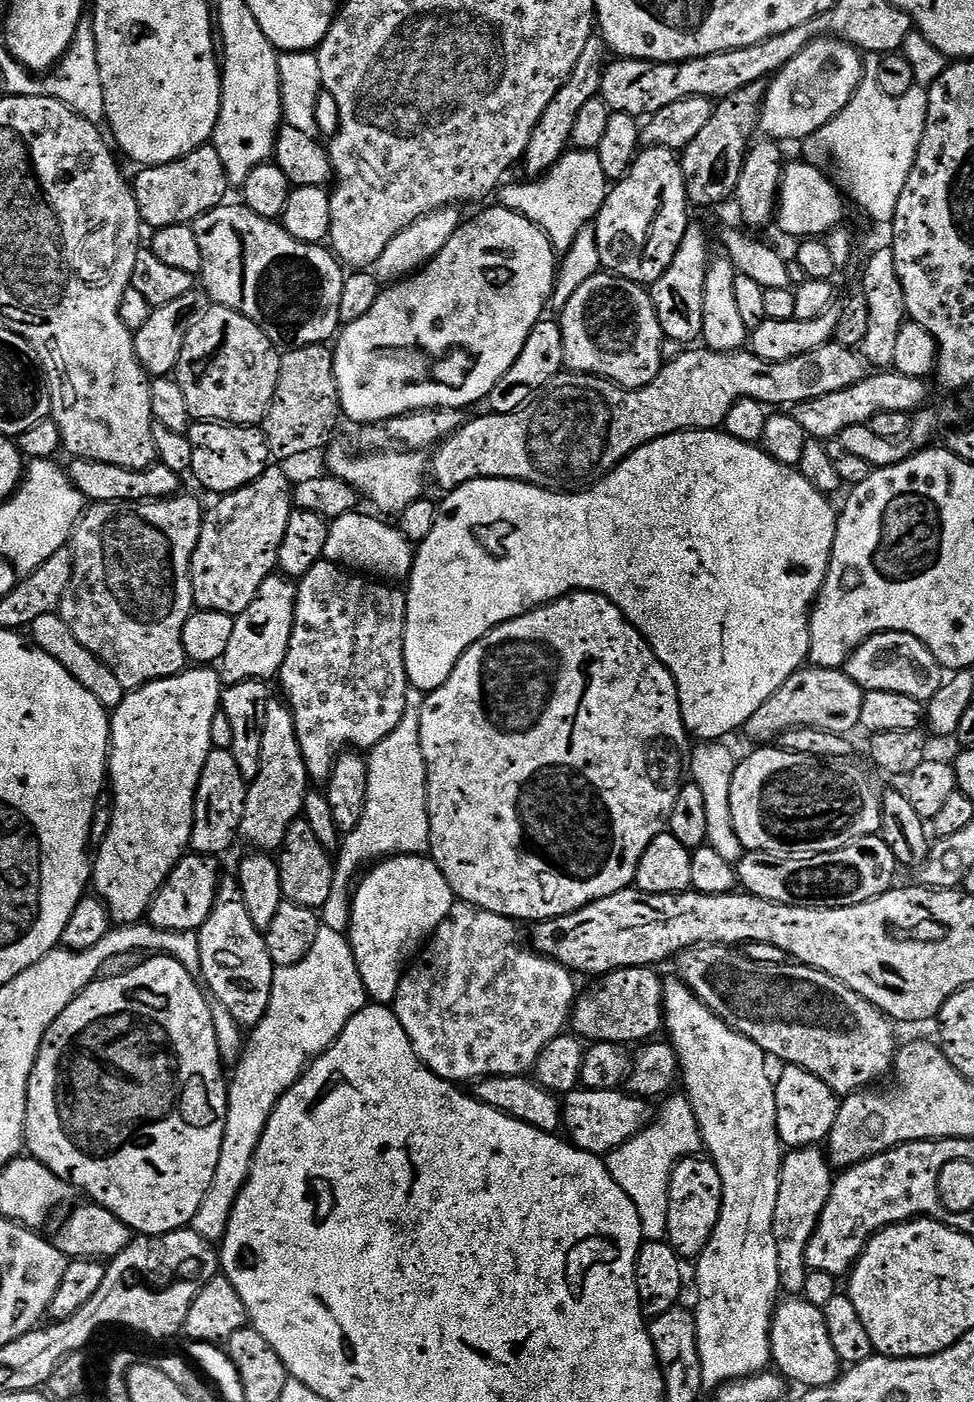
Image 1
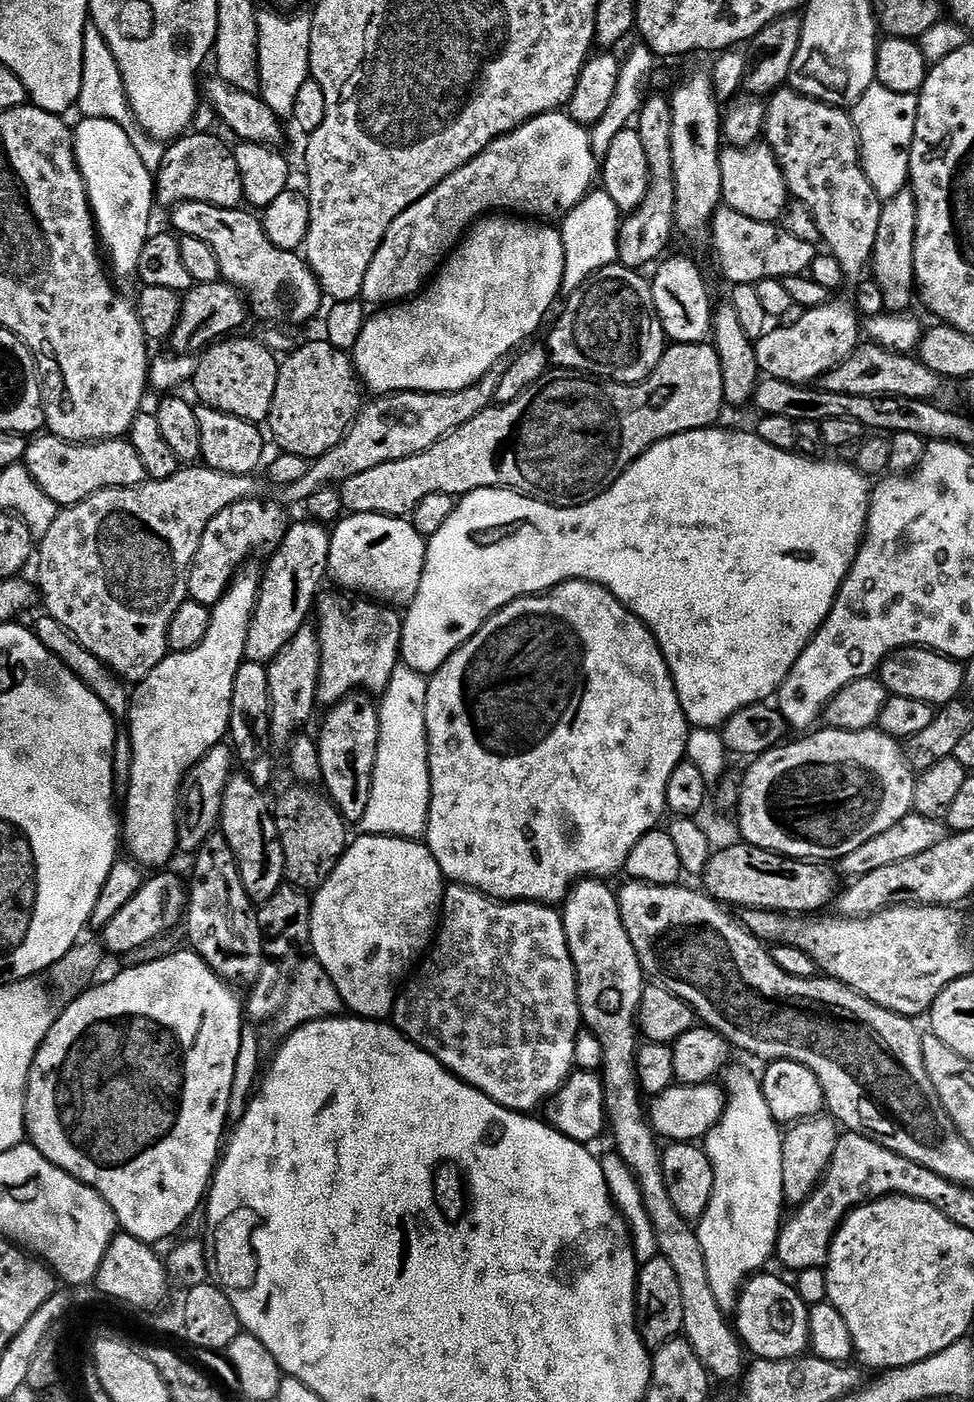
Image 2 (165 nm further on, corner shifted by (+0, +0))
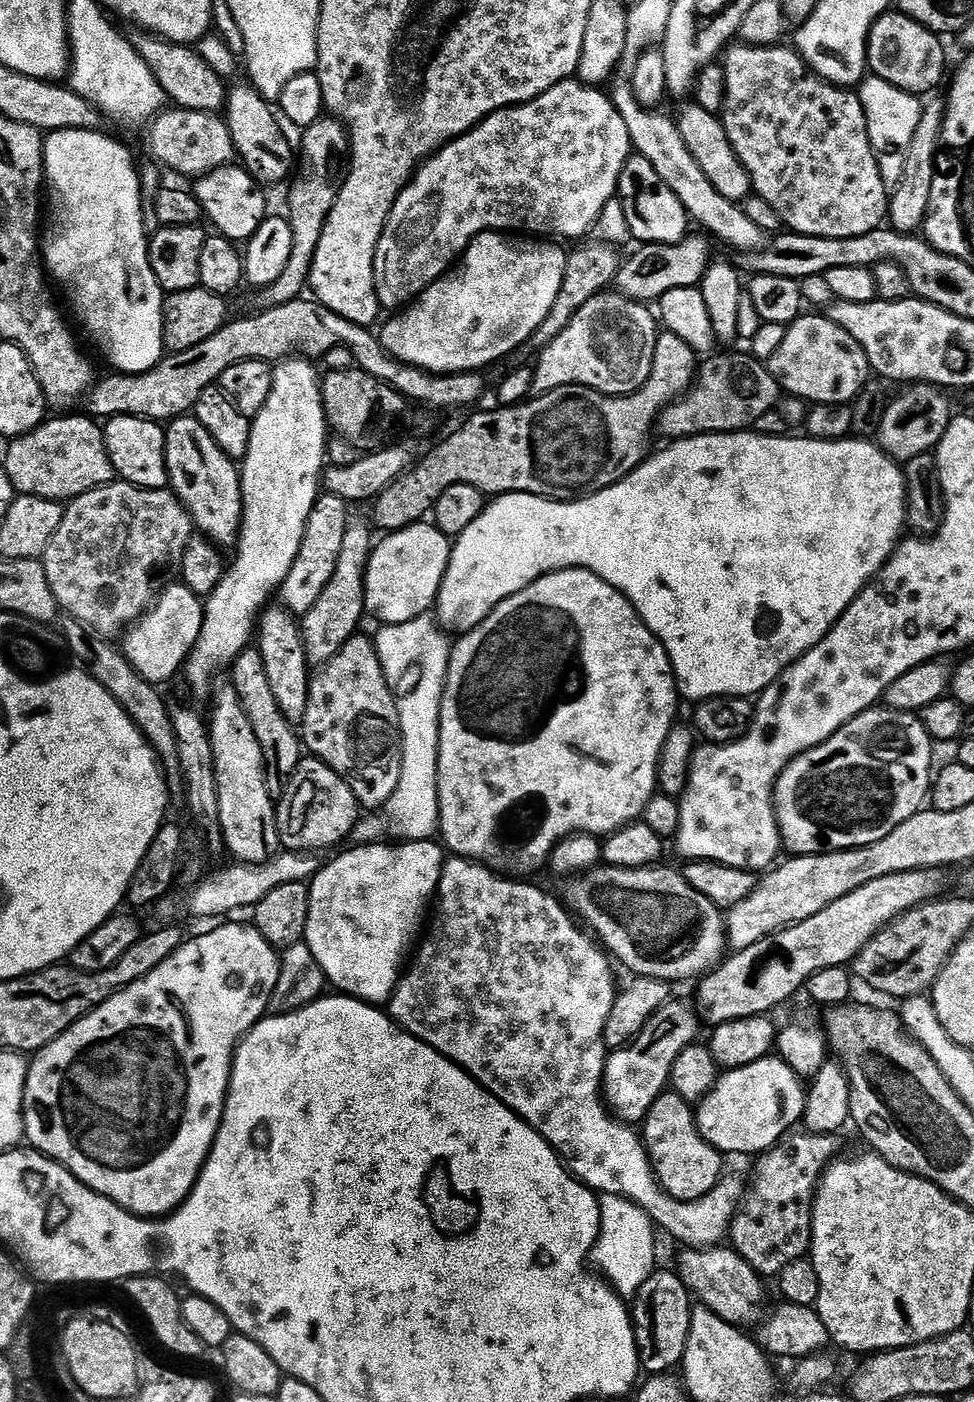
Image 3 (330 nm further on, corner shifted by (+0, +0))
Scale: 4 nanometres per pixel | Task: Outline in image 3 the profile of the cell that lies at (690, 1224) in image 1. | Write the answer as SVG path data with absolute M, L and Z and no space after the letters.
M673 1090L665 1091L650 1106L642 1123L642 1139L660 1187L676 1200L701 1200L725 1171L725 1157L696 1128L693 1105Z

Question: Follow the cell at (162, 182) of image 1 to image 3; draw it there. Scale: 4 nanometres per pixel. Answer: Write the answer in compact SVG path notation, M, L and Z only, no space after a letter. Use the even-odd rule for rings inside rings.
M233 162L212 172L205 172L195 181L194 191L203 213L212 219L215 231L233 242L246 242L262 226L264 217L269 215L265 189L255 180L247 168ZM264 191L264 192L263 192Z

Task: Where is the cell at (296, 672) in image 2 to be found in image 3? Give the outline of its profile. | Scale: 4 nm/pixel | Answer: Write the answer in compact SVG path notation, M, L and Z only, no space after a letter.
M353 519L346 530L346 538L342 538L342 554L338 556L338 566L334 566L334 578L326 582L326 590L318 597L318 602L310 606L310 610L302 617L302 635L304 638L304 653L309 665L323 666L329 664L342 650L342 646L351 636L357 635L360 619L366 616L364 607L364 572L367 570L368 557L374 547L374 528L371 523L363 524L362 521Z

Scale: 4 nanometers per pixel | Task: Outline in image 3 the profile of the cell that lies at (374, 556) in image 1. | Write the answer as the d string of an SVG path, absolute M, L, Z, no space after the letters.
M420 521L410 527L400 528L387 533L375 543L368 557L367 570L364 572L364 607L370 616L378 618L379 623L400 625L425 615L433 607L437 594L444 581L450 562L453 541L436 529L435 523Z

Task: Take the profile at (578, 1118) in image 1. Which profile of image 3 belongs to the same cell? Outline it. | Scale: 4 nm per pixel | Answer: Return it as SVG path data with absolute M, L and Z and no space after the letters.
M769 1054L753 1064L725 1071L719 1077L712 1091L695 1105L696 1128L702 1138L706 1138L706 1142L721 1154L763 1154L785 1139L786 1133L792 1130L787 1128L803 1121L805 1097L806 1088L800 1077L786 1066L779 1055Z

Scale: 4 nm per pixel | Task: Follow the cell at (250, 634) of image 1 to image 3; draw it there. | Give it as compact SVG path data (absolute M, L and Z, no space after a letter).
M321 494L314 502L314 510L310 510L310 518L306 522L306 534L302 538L302 546L298 550L298 558L284 580L284 587L278 596L283 607L293 617L302 618L318 602L322 590L326 590L326 582L334 578L334 566L338 566L338 556L342 554L342 538L346 538L346 530L350 523L348 516L349 501L340 496Z

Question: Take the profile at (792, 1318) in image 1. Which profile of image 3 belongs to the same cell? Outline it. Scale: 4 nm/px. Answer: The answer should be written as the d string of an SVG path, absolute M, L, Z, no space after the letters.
M717 1246L712 1249L685 1249L680 1258L679 1275L689 1291L727 1324L736 1327L761 1321L760 1274L741 1258L735 1249Z

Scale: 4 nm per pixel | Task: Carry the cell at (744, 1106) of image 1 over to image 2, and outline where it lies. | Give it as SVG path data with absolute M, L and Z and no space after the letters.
M732 1066L727 1069L722 1084L728 1095L719 1122L719 1127L724 1128L724 1152L711 1153L714 1190L710 1206L706 1206L706 1210L700 1215L695 1230L698 1242L702 1242L702 1254L706 1254L706 1274L710 1278L710 1287L714 1289L714 1298L718 1298L718 1306L722 1306L724 1313L732 1314L735 1313L745 1281L767 1269L768 1259L771 1261L776 1254L776 1240L780 1236L784 1208L786 1209L782 1182L784 1136L781 1125L776 1123L774 1114L770 1114L770 1106L766 1106L757 1073L755 1076L744 1068Z

